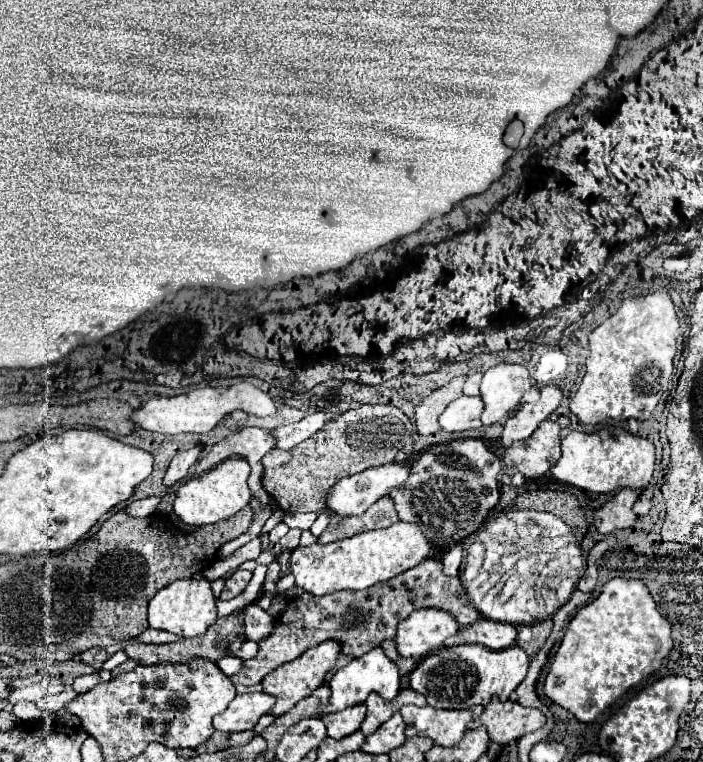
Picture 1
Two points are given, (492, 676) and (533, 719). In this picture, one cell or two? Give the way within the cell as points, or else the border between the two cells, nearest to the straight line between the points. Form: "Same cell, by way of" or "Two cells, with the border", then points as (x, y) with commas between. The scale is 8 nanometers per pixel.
Two cells, with the border (484, 706), (487, 706), (493, 697), (497, 697), (497, 699), (500, 699), (502, 702), (507, 702), (509, 700)

